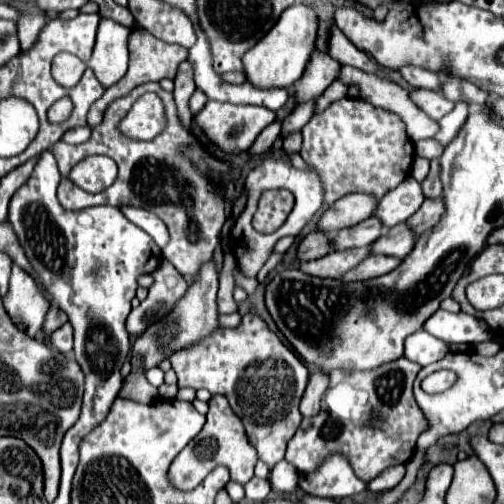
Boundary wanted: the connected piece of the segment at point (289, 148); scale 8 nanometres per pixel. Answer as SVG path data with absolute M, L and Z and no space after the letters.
M294 133L294 135L288 135L284 139L284 151L286 155L292 155L292 153L298 153L302 147L302 135L300 133Z

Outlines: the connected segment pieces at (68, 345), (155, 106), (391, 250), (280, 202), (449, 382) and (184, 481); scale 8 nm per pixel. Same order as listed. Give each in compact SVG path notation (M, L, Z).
M66 323L66 325L62 325L60 329L56 329L56 331L52 333L52 343L54 343L54 347L56 347L58 351L70 353L70 351L72 351L72 325Z
M146 93L140 97L140 101L134 103L130 113L122 119L120 129L128 137L138 139L152 139L164 129L164 109L162 101L154 93Z
M400 223L388 229L386 235L380 235L376 243L372 243L372 255L392 255L404 259L414 247L416 235L406 223Z
M286 189L282 191L264 191L254 215L254 229L260 233L272 233L284 225L286 217L294 207L294 195Z
M434 371L422 381L422 389L426 393L442 393L444 389L452 387L454 381L456 381L456 373L454 371Z
M212 395L208 405L210 411L206 415L204 429L178 453L178 457L170 465L168 477L178 489L194 489L216 465L226 465L230 469L232 481L242 485L254 477L254 465L258 461L258 455L256 449L248 443L240 417L232 413L232 407L228 405L228 399L224 395Z

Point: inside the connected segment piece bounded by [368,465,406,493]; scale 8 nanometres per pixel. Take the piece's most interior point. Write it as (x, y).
(390, 478)

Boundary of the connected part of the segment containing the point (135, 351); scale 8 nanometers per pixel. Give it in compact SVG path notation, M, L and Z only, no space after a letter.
M208 261L202 265L198 279L188 287L186 295L178 301L176 309L156 325L150 325L144 335L132 345L132 373L128 379L124 379L120 397L134 399L140 403L150 403L156 397L156 389L146 381L144 373L150 367L156 367L162 359L168 359L172 353L196 343L202 337L208 337L214 329L218 329L218 307L216 307L216 291L218 291L218 273L214 269L214 261Z

